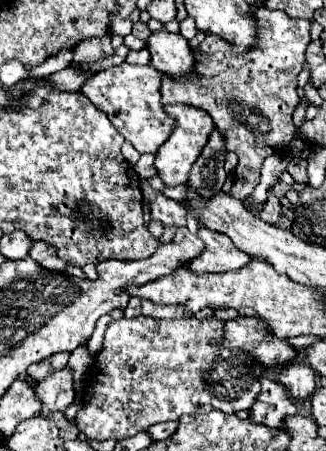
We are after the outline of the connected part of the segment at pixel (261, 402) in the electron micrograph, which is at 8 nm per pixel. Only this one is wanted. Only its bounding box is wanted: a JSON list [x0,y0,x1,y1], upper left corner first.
[250,377,296,429]

